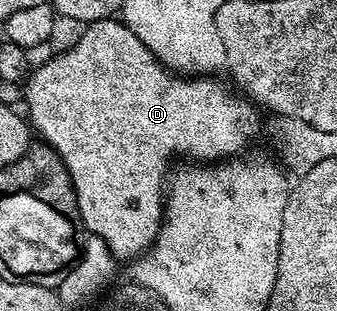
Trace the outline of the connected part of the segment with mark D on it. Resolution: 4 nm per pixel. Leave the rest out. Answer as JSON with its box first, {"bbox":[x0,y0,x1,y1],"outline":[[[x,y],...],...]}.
{"bbox":[23,20,260,259],"outline":[[[122,20],[96,21],[88,24],[84,29],[87,30],[80,35],[79,42],[72,49],[57,54],[52,61],[45,62],[31,78],[29,78],[30,76],[26,78],[26,81],[28,80],[27,90],[23,93],[24,99],[27,100],[25,117],[30,128],[34,132],[36,129],[43,136],[40,138],[54,149],[55,154],[63,160],[63,166],[69,171],[71,182],[75,188],[82,228],[88,234],[101,238],[116,259],[123,259],[123,257],[134,259],[143,256],[154,245],[155,237],[159,234],[159,226],[162,225],[165,216],[165,182],[168,180],[169,170],[172,168],[171,160],[174,157],[196,157],[199,160],[196,162],[199,163],[219,163],[224,159],[231,159],[242,154],[246,150],[243,148],[259,133],[260,110],[257,108],[256,102],[248,99],[242,92],[236,91],[226,80],[224,80],[225,82],[215,81],[219,79],[211,75],[180,75],[178,72],[168,69],[162,61],[158,61],[153,56],[149,47],[145,47],[145,43],[141,43],[141,39],[137,39],[137,35],[133,35],[133,31],[128,29]]]}

